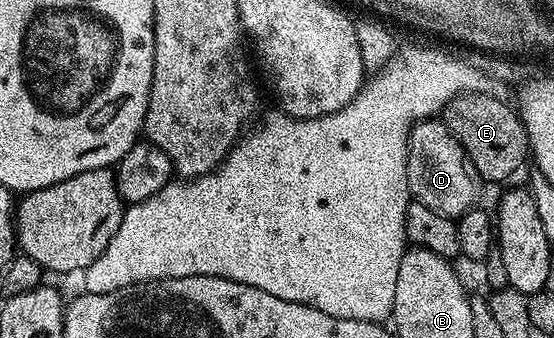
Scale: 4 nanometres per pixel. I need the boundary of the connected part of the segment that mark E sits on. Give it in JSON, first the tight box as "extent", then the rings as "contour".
{"extent":[443,94,530,183],"contour":[[[461,94],[445,105],[443,120],[467,152],[477,175],[486,183],[505,182],[530,157],[529,137],[521,115],[493,94]]]}

